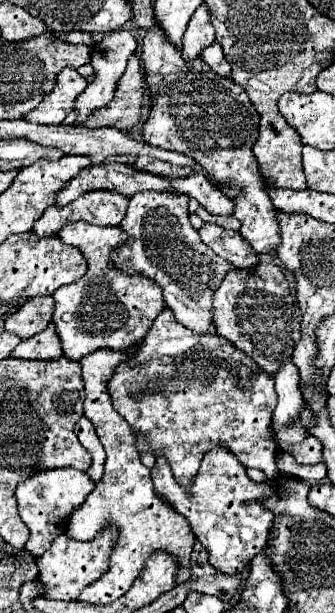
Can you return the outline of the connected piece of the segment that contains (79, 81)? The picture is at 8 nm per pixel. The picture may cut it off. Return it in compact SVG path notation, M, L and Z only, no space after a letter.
M63 68L57 76L57 84L43 102L27 114L27 122L35 124L61 124L73 110L77 96L85 90L87 80L75 68Z

